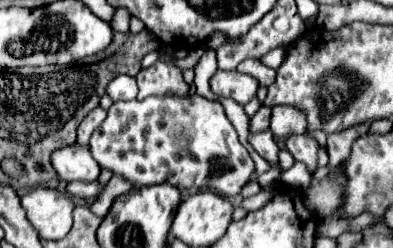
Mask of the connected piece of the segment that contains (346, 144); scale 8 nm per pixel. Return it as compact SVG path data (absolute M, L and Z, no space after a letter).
M358 124L356 128L348 128L344 132L334 132L332 136L328 136L328 142L326 142L326 150L328 150L328 156L330 156L328 168L338 166L340 162L344 162L350 156L352 142L356 138L364 136L368 132L368 126L370 124Z

